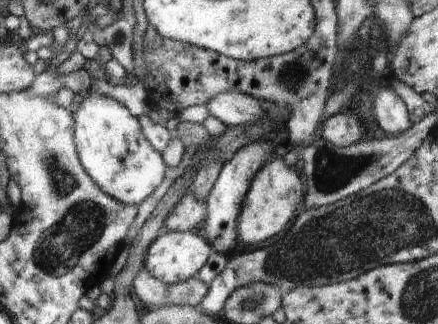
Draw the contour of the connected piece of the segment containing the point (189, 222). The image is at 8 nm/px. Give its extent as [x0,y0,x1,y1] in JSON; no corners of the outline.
[165,190,207,231]

